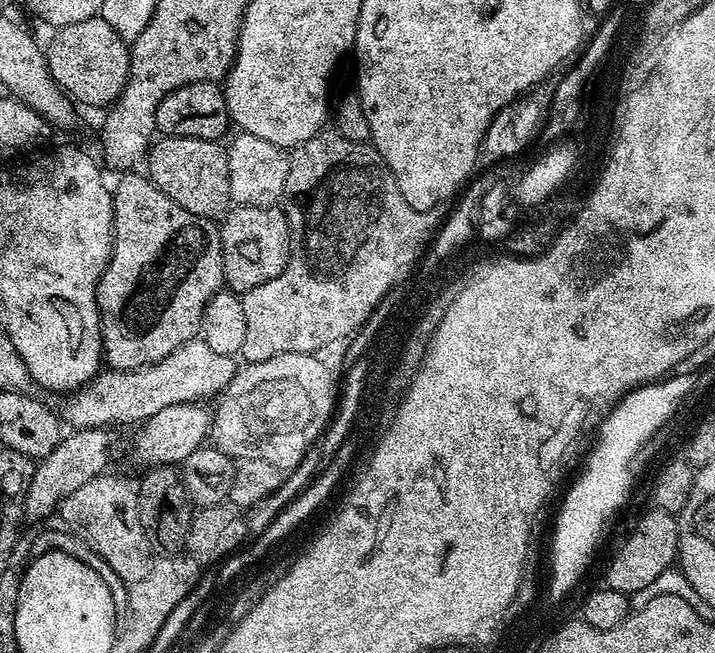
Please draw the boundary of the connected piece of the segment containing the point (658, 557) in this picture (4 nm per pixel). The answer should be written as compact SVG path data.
M653 507L636 520L636 529L624 540L624 545L612 556L604 572L603 583L609 588L631 594L650 586L658 574L669 571L677 563L680 551L680 526L677 517Z

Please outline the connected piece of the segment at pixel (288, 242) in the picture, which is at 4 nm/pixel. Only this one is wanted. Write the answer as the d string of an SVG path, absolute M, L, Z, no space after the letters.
M276 206L233 207L220 224L222 238L222 258L224 259L224 282L231 291L243 294L254 290L254 286L262 286L262 282L270 282L270 278L278 278L286 266L292 253L292 231L288 225L288 217Z

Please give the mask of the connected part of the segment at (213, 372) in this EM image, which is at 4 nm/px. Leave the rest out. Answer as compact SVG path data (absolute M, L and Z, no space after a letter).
M197 338L178 346L178 350L162 358L162 362L147 364L133 372L101 371L83 388L63 397L64 405L58 408L58 415L72 430L108 428L112 424L136 426L158 414L158 410L166 410L166 406L208 402L219 397L234 378L238 370L236 363L233 357L218 354L211 346L206 346L202 338Z

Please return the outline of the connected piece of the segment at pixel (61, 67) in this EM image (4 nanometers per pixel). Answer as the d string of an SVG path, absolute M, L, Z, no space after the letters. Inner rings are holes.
M99 14L74 25L57 27L52 34L52 41L46 44L48 69L65 96L88 108L104 110L115 104L128 81L130 48L109 22Z

